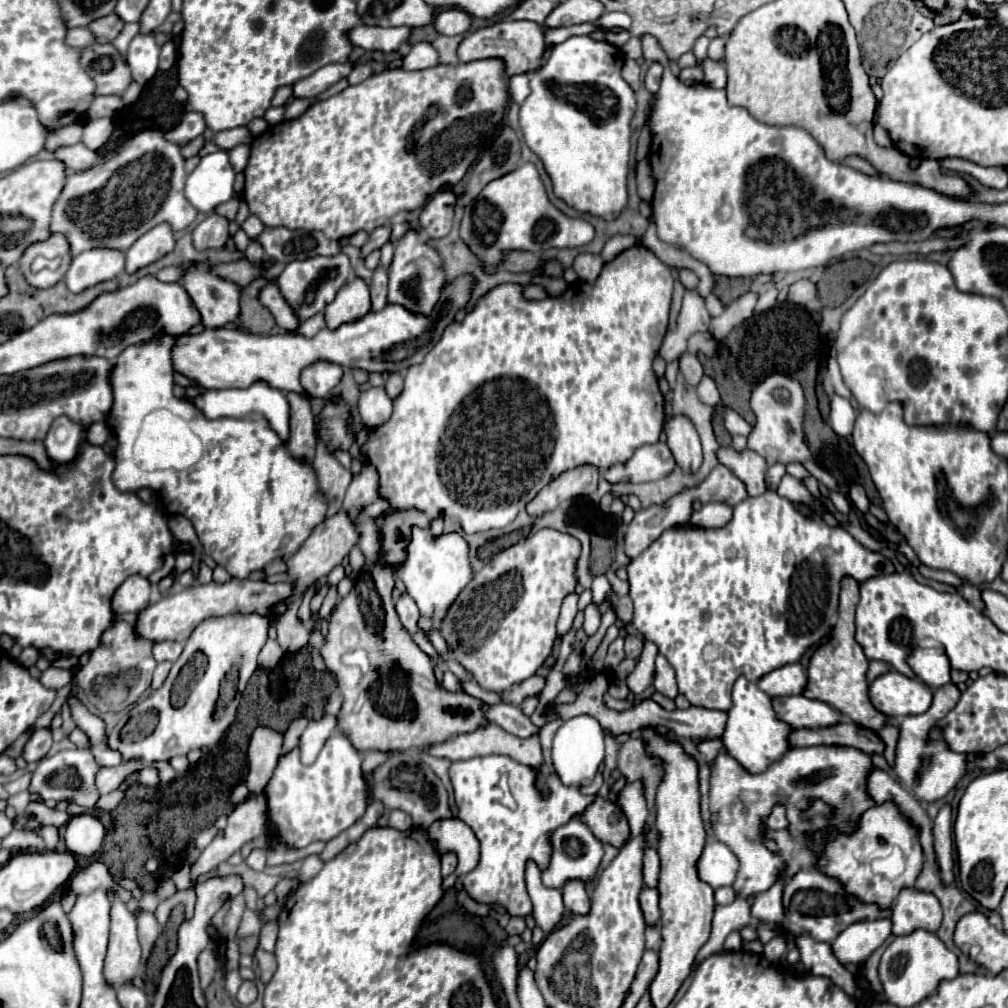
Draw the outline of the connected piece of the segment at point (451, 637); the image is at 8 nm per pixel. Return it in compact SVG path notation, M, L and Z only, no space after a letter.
M552 527L530 533L526 539L498 553L490 563L486 563L474 575L470 585L466 585L466 589L458 595L458 601L450 605L446 617L438 621L438 631L450 649L450 657L456 659L466 671L470 671L474 681L482 689L502 695L510 691L512 685L536 675L536 671L546 663L556 641L556 621L560 605L578 583L576 563L580 557L580 549L582 545L576 537Z

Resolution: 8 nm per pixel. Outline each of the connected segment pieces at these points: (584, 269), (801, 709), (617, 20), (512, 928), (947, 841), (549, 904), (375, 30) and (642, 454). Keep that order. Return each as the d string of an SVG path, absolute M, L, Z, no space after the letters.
M580 253L576 259L574 259L574 265L572 269L576 271L576 275L586 281L586 283L594 283L596 277L600 275L604 267L604 261L600 255L592 255L592 253Z
M804 695L774 697L772 707L774 707L776 717L794 729L830 727L842 719L842 715L834 711L832 707L828 707L826 703L808 699Z
M614 11L614 13L604 13L596 25L602 25L602 27L624 27L624 29L630 29L630 17L626 13L620 13L620 11Z
M510 917L508 925L504 929L506 929L508 935L522 935L522 931L526 929L526 923L524 923L522 917Z
M944 805L938 811L938 817L934 819L934 849L936 849L936 859L940 867L940 875L944 883L952 881L952 817L950 817L950 805Z
M534 861L526 863L526 891L532 901L534 921L548 935L558 925L558 921L562 919L562 913L564 913L562 891L542 885L540 869L538 869L538 865L534 865Z
M356 25L348 31L348 39L354 47L362 47L366 51L382 51L390 53L400 47L410 35L410 27L368 27Z
M654 443L640 447L628 463L612 465L606 471L606 479L610 483L630 481L630 483L644 483L656 481L670 475L676 467L674 455L670 453L666 443Z

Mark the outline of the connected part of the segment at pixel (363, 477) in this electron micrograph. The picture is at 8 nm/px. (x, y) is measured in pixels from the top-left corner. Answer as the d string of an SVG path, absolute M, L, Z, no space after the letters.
M364 465L362 471L352 479L342 509L348 513L350 519L356 519L364 507L376 501L376 497L378 497L378 473L374 467Z

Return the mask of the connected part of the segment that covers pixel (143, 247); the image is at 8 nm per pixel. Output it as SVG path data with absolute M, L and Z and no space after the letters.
M162 223L144 233L128 251L126 251L126 273L136 273L138 269L158 261L174 249L174 237L170 225Z

